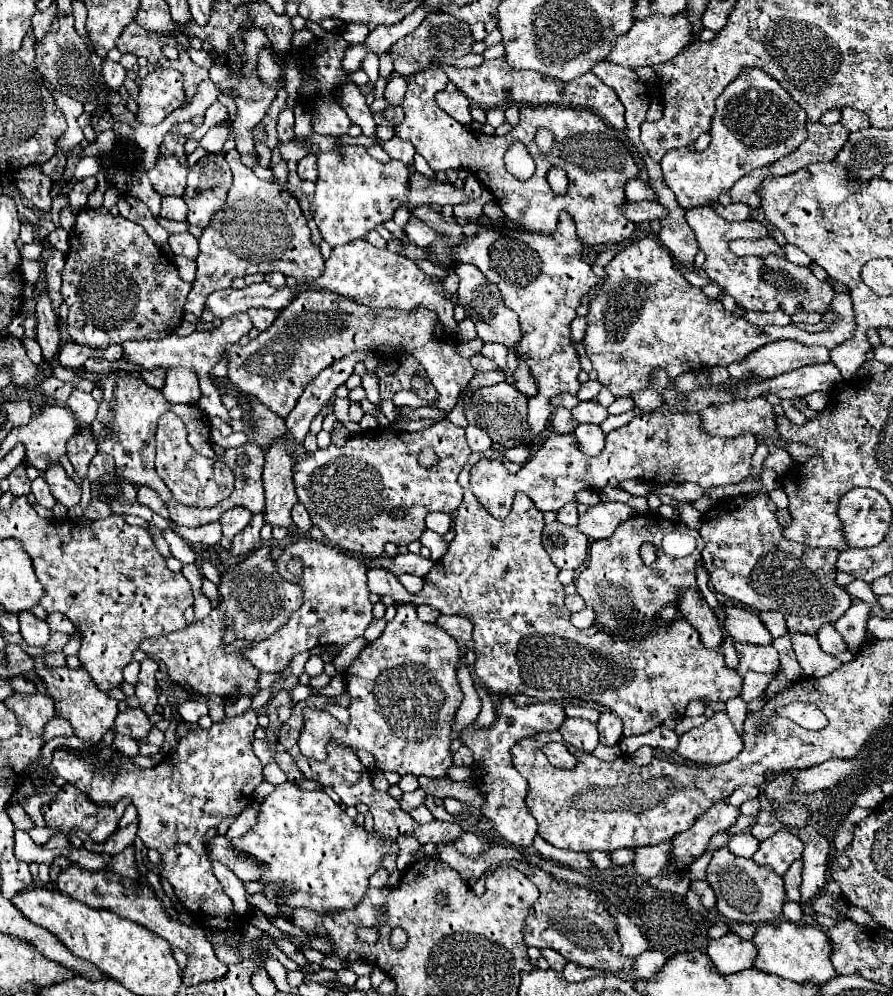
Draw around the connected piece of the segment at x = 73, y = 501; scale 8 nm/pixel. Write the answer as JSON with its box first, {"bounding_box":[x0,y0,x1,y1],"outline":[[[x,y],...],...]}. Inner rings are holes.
{"bounding_box":[45,463,81,509],"outline":[[[51,463],[51,467],[45,471],[45,481],[49,483],[51,493],[55,493],[55,499],[67,509],[75,507],[81,501],[79,485],[65,473],[59,463]]]}

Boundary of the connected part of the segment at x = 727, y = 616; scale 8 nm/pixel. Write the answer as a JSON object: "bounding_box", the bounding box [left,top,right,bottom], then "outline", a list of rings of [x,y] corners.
{"bounding_box":[721,607,773,645],"outline":[[[721,607],[723,611],[723,629],[739,643],[753,643],[753,645],[763,645],[763,643],[773,643],[771,633],[763,627],[761,619],[757,613],[751,613],[741,607]]]}

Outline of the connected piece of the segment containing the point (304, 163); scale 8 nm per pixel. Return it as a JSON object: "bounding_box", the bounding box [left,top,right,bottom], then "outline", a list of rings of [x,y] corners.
{"bounding_box":[297,153,319,183],"outline":[[[309,153],[305,159],[301,159],[297,173],[299,173],[301,179],[317,183],[317,179],[319,179],[317,177],[317,155],[315,153]]]}

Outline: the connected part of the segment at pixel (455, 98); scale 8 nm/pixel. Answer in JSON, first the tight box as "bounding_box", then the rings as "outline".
{"bounding_box":[435,91,471,125],"outline":[[[441,91],[435,95],[435,103],[453,119],[457,119],[461,125],[471,123],[471,113],[469,113],[469,99],[461,91]]]}

